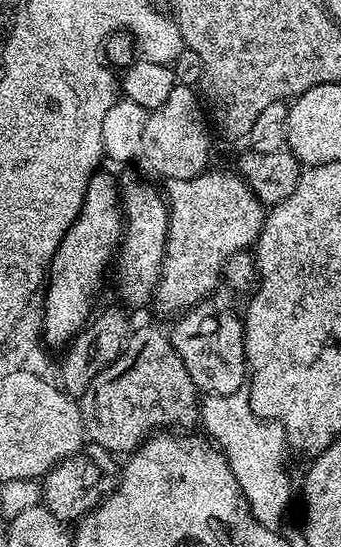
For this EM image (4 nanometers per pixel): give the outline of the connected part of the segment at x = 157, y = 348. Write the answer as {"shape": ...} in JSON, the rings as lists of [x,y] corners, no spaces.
{"shape":[[[137,329],[130,332],[124,349],[106,369],[99,371],[91,379],[91,387],[79,399],[81,418],[86,438],[99,449],[107,449],[110,454],[128,455],[141,446],[154,431],[165,431],[168,425],[182,425],[189,431],[199,421],[199,394],[191,383],[187,369],[179,359],[168,336],[157,329]]]}

